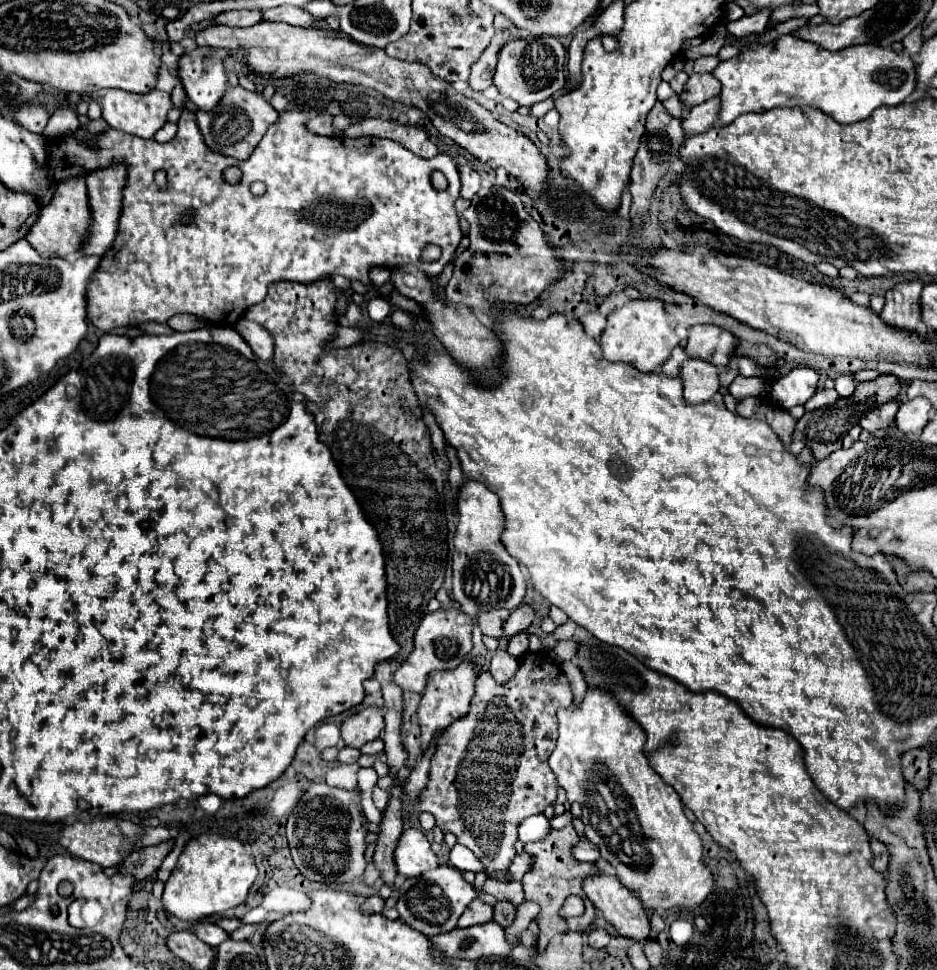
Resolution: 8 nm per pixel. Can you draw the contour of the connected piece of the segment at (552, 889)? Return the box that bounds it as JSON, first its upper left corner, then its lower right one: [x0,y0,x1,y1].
[522,824,598,950]

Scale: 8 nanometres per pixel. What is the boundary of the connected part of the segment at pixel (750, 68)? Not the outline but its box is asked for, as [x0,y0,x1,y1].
[712,34,916,126]

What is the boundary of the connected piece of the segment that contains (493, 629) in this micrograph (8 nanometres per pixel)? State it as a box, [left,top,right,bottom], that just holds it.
[478,608,510,638]

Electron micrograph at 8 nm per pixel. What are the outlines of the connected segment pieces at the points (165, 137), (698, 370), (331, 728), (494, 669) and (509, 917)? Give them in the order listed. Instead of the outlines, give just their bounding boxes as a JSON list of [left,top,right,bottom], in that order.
[[154,122,178,142],[680,358,718,404],[314,722,340,752],[490,650,518,682],[494,902,516,928]]

